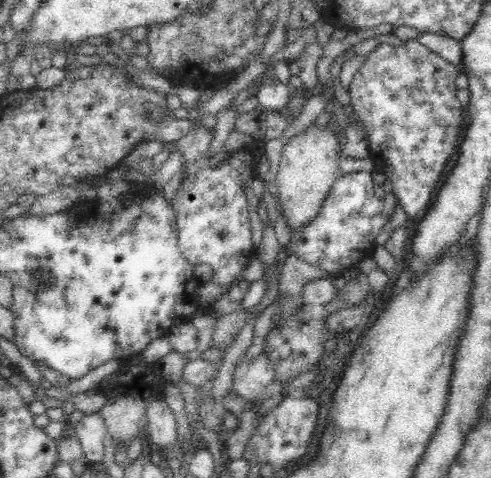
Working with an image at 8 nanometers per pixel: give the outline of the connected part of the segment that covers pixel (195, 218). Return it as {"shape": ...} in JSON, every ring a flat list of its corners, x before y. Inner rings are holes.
{"shape":[[256,138,252,144,230,151,228,160,221,166,212,168,206,164,188,180,182,181,173,198,180,255,194,266,210,265,212,282,221,284,225,290,236,281,236,276,255,254,244,187,258,170,256,164,260,154,264,154,264,143]]}

